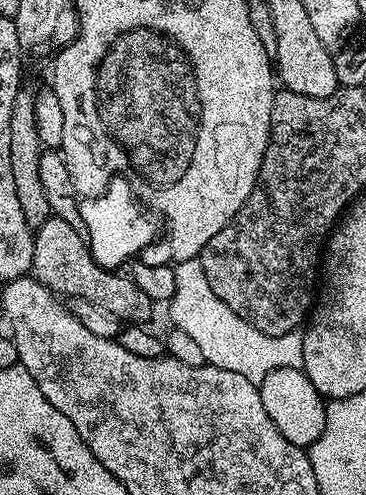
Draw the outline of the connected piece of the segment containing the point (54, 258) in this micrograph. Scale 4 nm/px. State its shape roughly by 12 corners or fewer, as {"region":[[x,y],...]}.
{"region":[[48,218],[34,230],[31,277],[90,300],[121,323],[154,303],[127,273],[95,262],[85,235]]}

